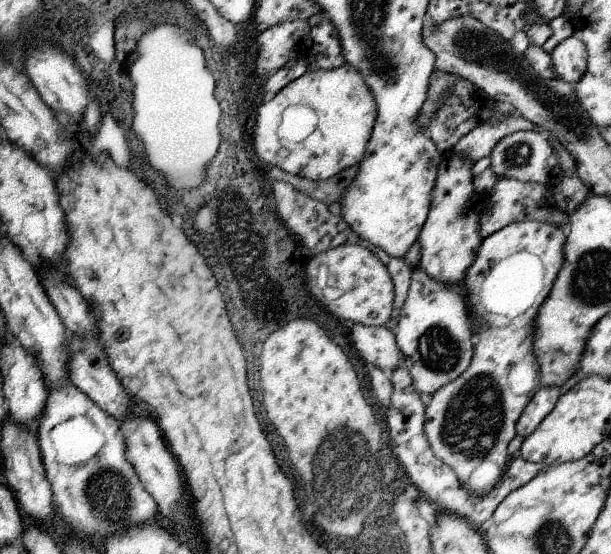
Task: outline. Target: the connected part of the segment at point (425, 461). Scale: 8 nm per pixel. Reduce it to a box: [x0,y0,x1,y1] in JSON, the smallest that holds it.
[385,366,545,528]

